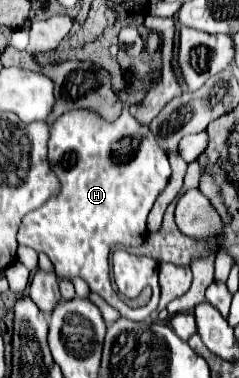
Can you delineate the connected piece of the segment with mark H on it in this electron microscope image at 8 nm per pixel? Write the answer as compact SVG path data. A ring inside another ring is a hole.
M126 109L112 123L104 121L98 113L92 111L68 111L60 115L60 119L56 119L54 125L50 127L48 161L50 161L50 169L60 181L60 193L22 219L18 231L18 243L32 247L38 253L46 253L48 259L54 263L56 275L84 279L90 291L98 293L122 317L132 321L148 319L158 303L148 303L144 307L132 309L122 301L124 295L118 293L116 279L113 277L112 254L115 251L128 253L126 247L139 246L144 242L148 233L146 217L152 209L154 199L166 187L172 175L168 157L158 147L156 137L150 133L148 125L140 125Z

